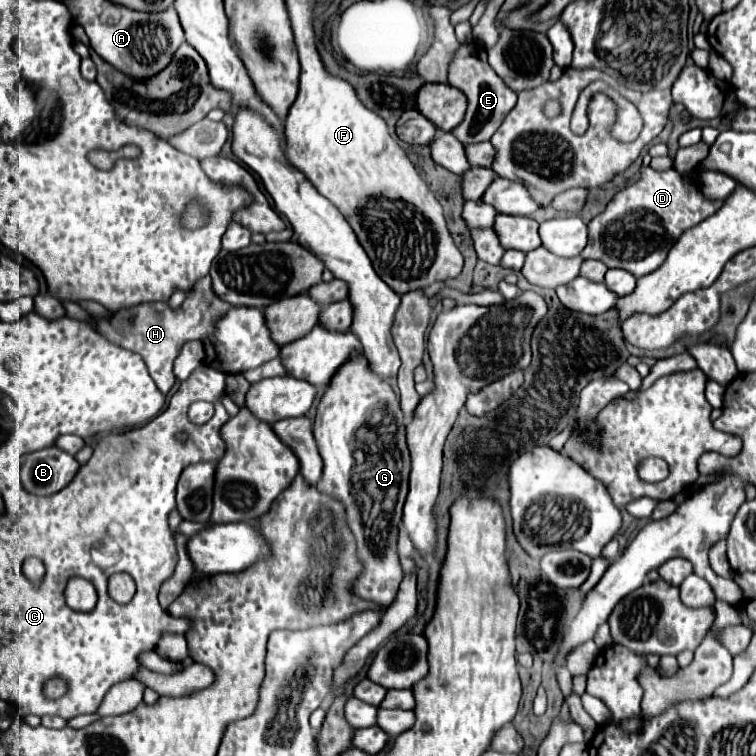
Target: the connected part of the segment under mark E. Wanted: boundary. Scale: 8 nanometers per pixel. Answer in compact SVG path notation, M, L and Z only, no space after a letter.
M476 42L460 44L460 48L454 52L454 58L450 60L450 68L448 68L448 82L468 96L468 112L462 124L452 130L452 134L464 146L490 140L492 134L502 124L502 120L506 118L506 114L516 106L516 92L512 92L504 84L504 80L490 68L486 60L486 50L482 50Z

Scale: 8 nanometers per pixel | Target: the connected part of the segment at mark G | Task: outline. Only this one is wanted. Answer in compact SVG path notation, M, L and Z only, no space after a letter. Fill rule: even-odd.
M364 356L354 360L354 364L342 368L342 372L334 376L334 382L330 382L328 390L324 392L314 422L314 440L324 460L322 478L316 484L316 488L322 494L328 494L330 498L342 504L346 512L348 528L356 538L356 556L362 564L362 572L356 576L356 580L352 580L350 590L352 594L364 600L372 600L376 604L392 604L398 592L398 584L404 576L396 542L398 542L398 524L402 520L402 506L408 494L410 456L406 448L404 416L402 410L398 408L398 396L382 378L370 372Z

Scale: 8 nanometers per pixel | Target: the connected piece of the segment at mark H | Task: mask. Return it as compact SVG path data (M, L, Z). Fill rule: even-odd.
M204 276L194 284L194 288L188 292L186 300L182 302L182 306L178 310L172 310L168 306L168 302L146 302L146 304L138 304L132 308L108 312L108 316L102 316L102 318L92 316L92 328L100 336L104 336L108 342L112 342L124 350L140 354L154 384L158 386L158 390L162 394L168 394L176 382L172 366L180 354L180 348L188 340L210 338L214 334L218 320L224 318L226 312L230 312L232 308L234 306L230 306L226 300L222 300L220 296L214 294L212 278Z

